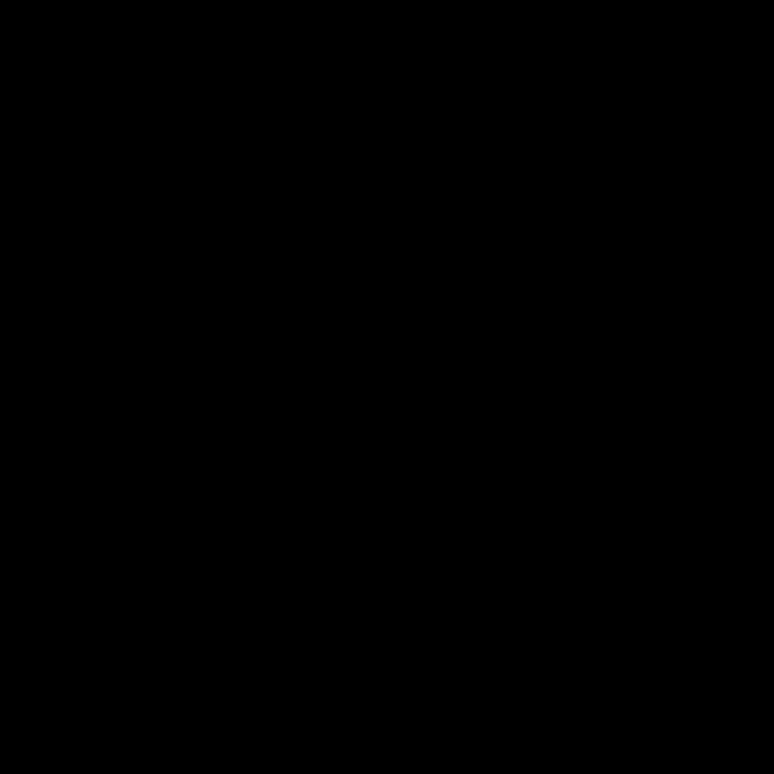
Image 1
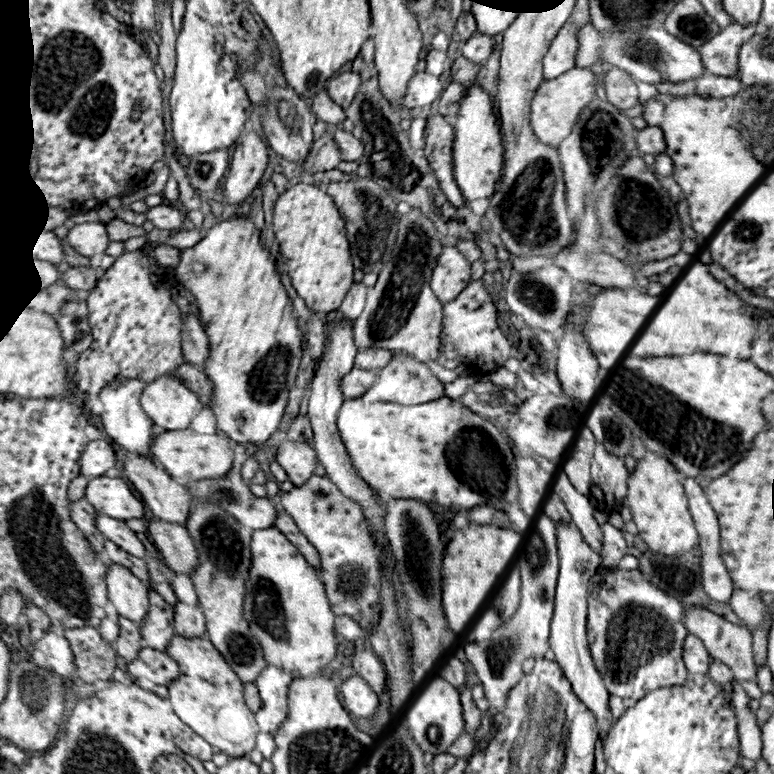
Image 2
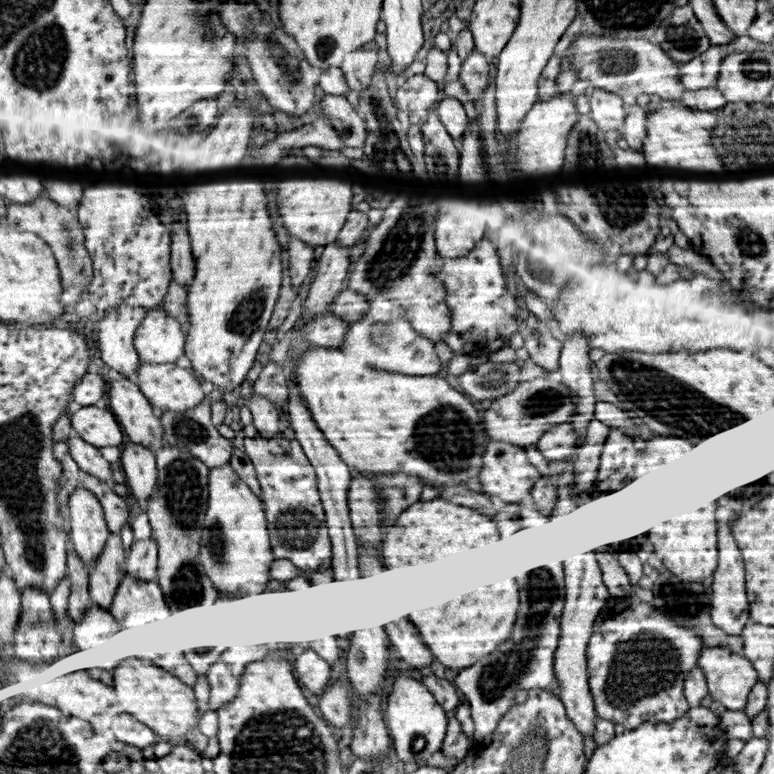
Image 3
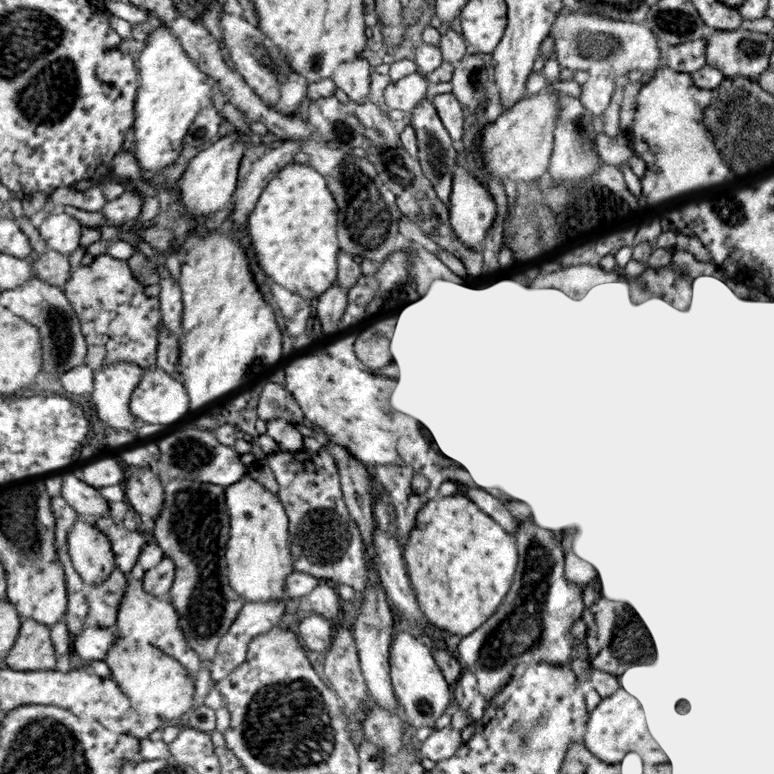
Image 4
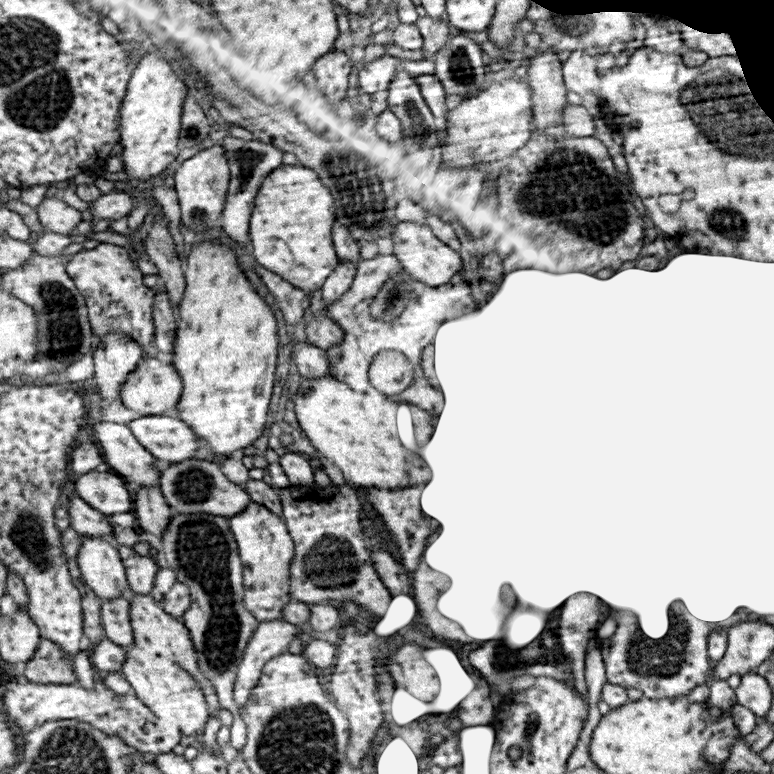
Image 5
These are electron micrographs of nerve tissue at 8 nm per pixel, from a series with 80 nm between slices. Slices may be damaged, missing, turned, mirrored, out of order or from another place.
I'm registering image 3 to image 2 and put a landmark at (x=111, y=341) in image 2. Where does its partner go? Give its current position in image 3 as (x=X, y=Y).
(x=115, y=274)

